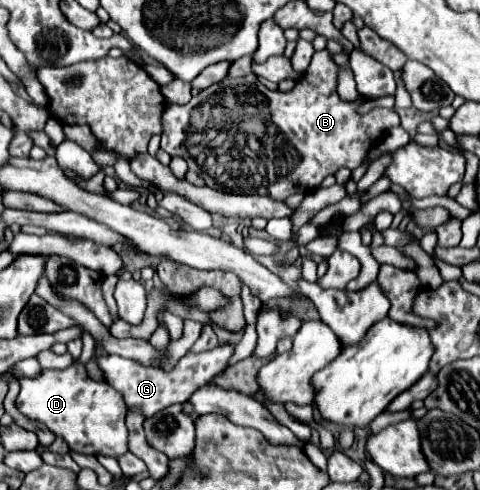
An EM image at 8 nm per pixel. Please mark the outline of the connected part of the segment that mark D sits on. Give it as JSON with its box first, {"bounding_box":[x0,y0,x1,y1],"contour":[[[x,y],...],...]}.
{"bounding_box":[17,365,129,457],"contour":[[[69,365],[67,369],[47,369],[33,379],[19,379],[21,393],[17,409],[33,421],[45,423],[55,435],[63,437],[73,451],[85,455],[111,455],[119,457],[129,451],[125,415],[127,407],[123,397],[105,381],[93,381],[85,367]]]}

